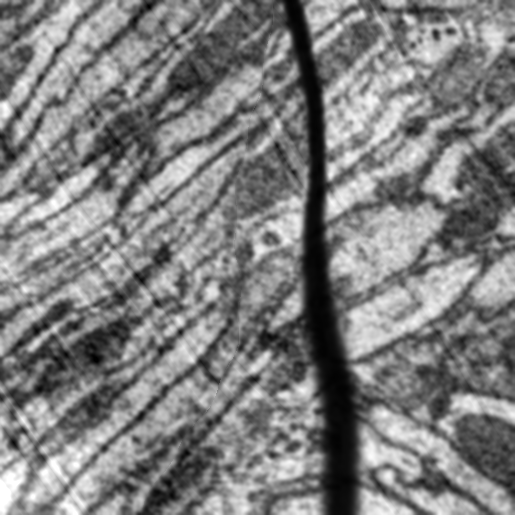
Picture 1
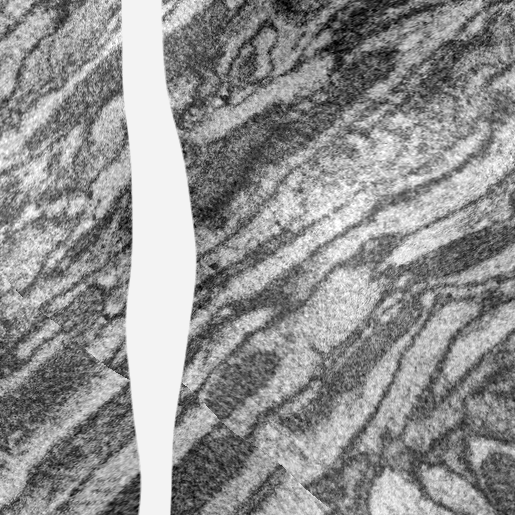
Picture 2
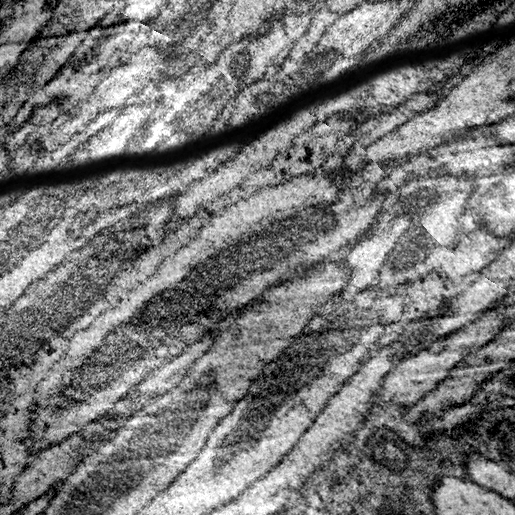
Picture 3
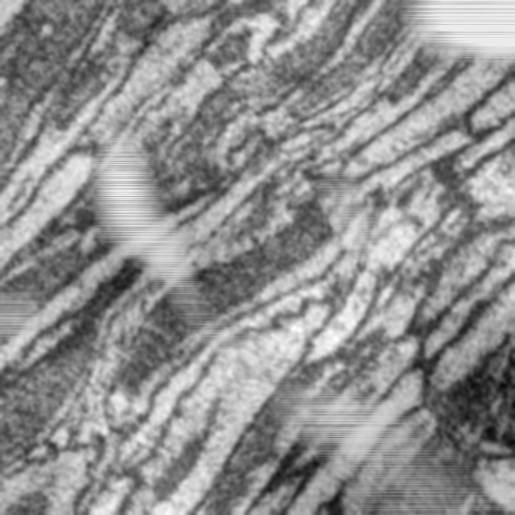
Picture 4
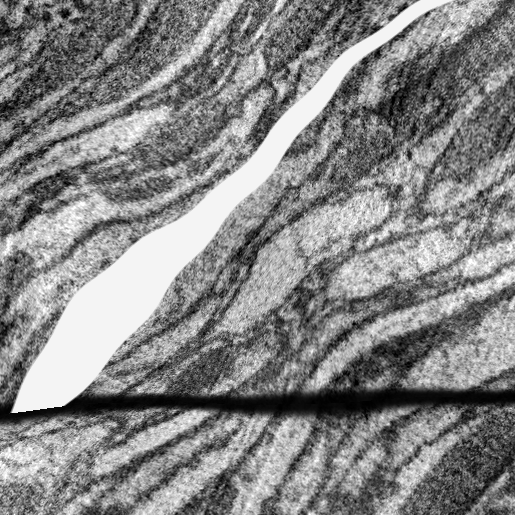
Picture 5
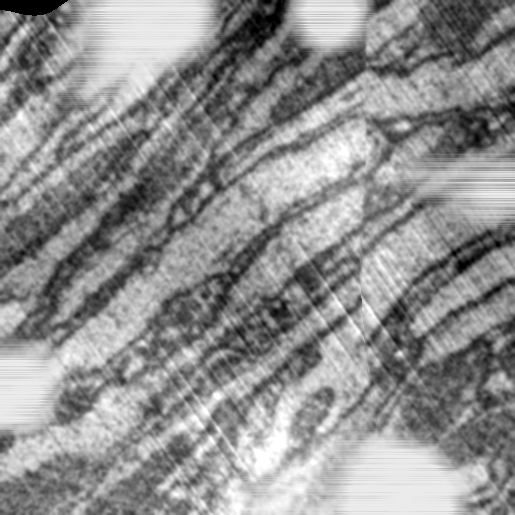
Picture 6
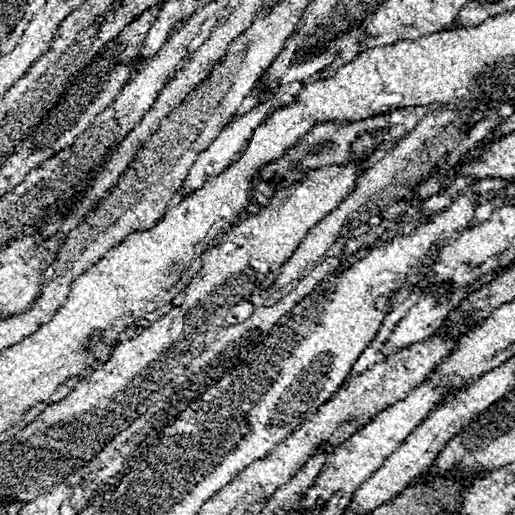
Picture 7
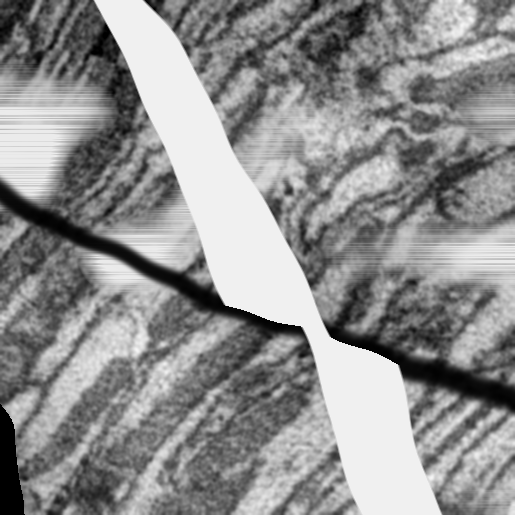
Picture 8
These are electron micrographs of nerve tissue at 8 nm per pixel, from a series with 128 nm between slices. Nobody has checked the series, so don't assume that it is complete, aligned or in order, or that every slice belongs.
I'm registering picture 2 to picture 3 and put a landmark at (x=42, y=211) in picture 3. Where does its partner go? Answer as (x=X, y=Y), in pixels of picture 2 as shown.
(x=20, y=311)

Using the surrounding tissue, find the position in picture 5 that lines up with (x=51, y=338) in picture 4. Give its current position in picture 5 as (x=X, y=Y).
(x=6, y=364)

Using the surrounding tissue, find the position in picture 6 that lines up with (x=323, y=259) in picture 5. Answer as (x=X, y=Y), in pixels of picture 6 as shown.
(x=287, y=208)

